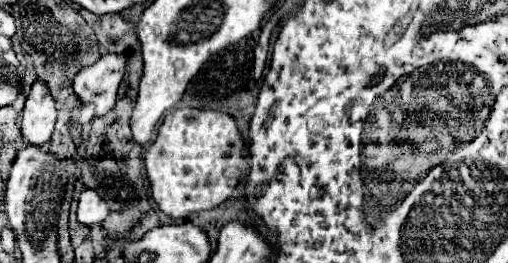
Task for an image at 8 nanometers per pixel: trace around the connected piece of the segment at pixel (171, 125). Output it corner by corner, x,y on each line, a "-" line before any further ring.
208,109
170,111
158,129
158,137
144,151
144,165
152,199
172,219
218,207
234,193
248,171
236,121
226,113

